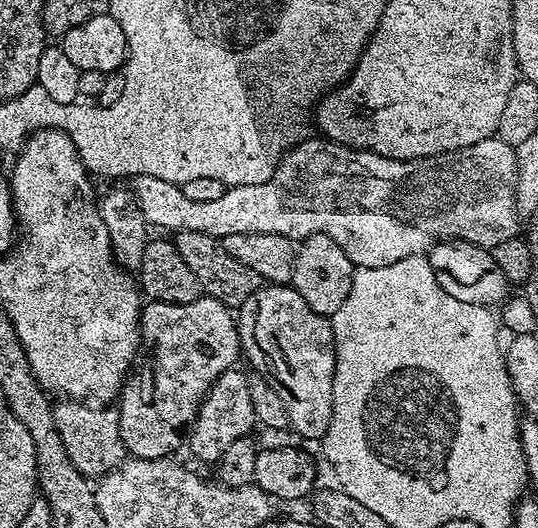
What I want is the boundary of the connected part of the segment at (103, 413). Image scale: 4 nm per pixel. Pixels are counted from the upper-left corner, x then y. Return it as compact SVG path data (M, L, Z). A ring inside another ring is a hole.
M59 401L53 407L57 421L57 433L61 433L61 445L69 453L69 461L82 475L102 477L120 467L128 458L121 441L119 412L111 405L92 405L87 401Z

